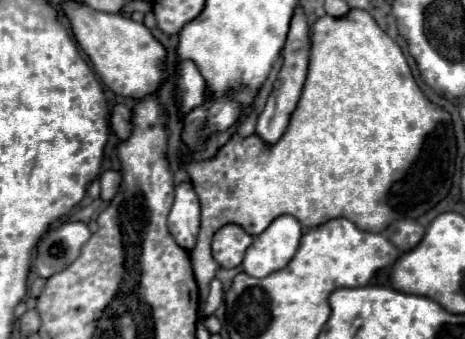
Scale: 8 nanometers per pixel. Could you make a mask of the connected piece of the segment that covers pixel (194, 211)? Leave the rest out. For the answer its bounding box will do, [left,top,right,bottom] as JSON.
[168,183,200,249]

